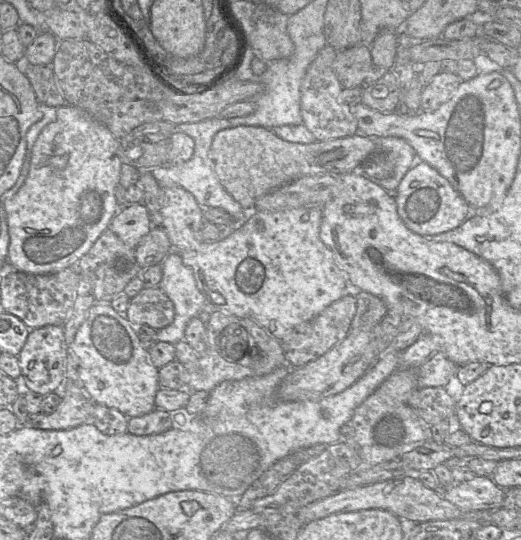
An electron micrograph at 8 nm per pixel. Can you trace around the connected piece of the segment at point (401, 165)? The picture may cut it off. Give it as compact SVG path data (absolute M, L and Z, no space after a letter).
M399 137L375 138L379 149L385 151L395 164L394 174L386 179L372 180L388 192L396 193L403 177L410 170L412 162L418 158L415 150L404 139Z

